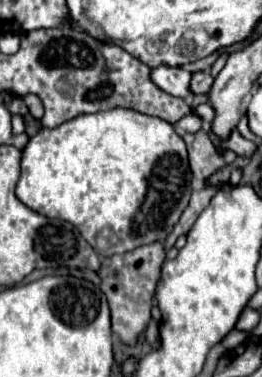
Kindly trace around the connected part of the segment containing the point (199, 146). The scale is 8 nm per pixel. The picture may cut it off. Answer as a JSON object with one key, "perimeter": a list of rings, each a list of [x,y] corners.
{"perimeter":[[[201,129],[197,133],[185,133],[183,139],[187,143],[191,171],[201,181],[209,179],[221,167],[231,165],[237,157],[233,151],[223,151],[223,155],[219,155],[219,149],[211,143],[205,129]]]}

